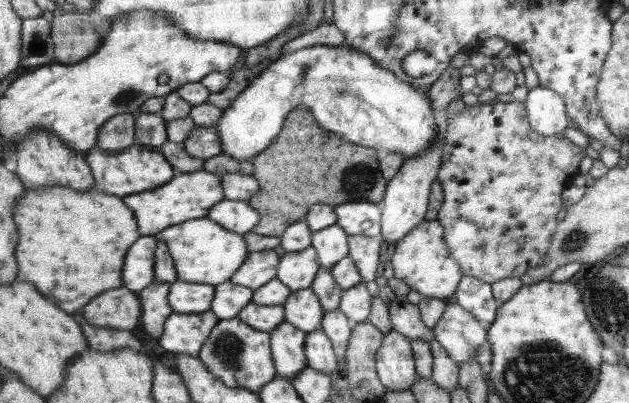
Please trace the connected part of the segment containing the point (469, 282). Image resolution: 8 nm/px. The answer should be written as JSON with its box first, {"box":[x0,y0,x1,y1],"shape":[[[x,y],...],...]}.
{"box":[453,277,498,325],"shape":[[[463,277],[453,301],[474,314],[484,325],[492,325],[496,318],[498,307],[491,291],[491,284],[476,277]]]}

